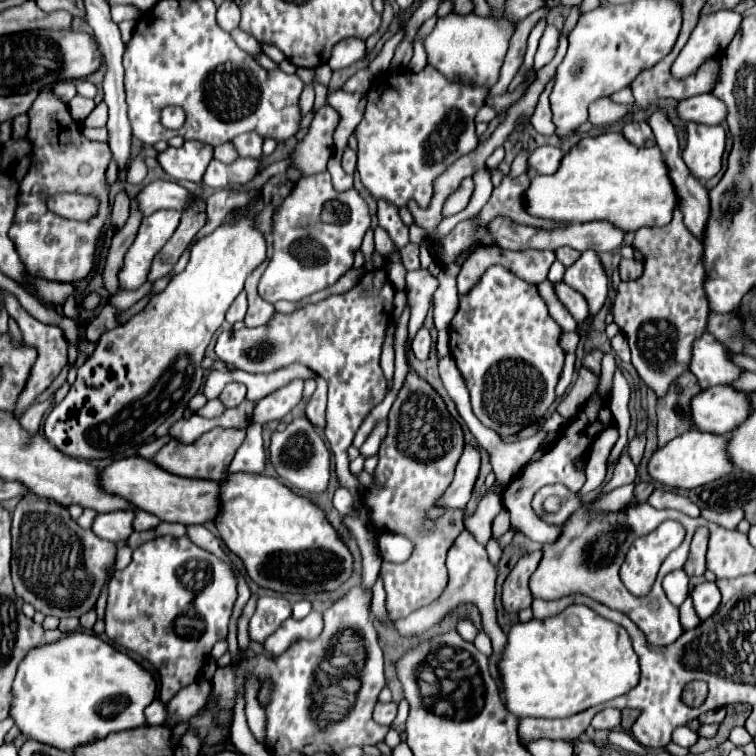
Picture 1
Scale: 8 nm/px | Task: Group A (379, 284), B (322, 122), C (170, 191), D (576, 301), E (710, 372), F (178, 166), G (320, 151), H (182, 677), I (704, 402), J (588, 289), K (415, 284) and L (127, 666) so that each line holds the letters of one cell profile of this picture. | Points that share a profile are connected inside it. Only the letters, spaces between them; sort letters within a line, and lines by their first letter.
A
B G
C
D
E
F
H
I
J
K
L

